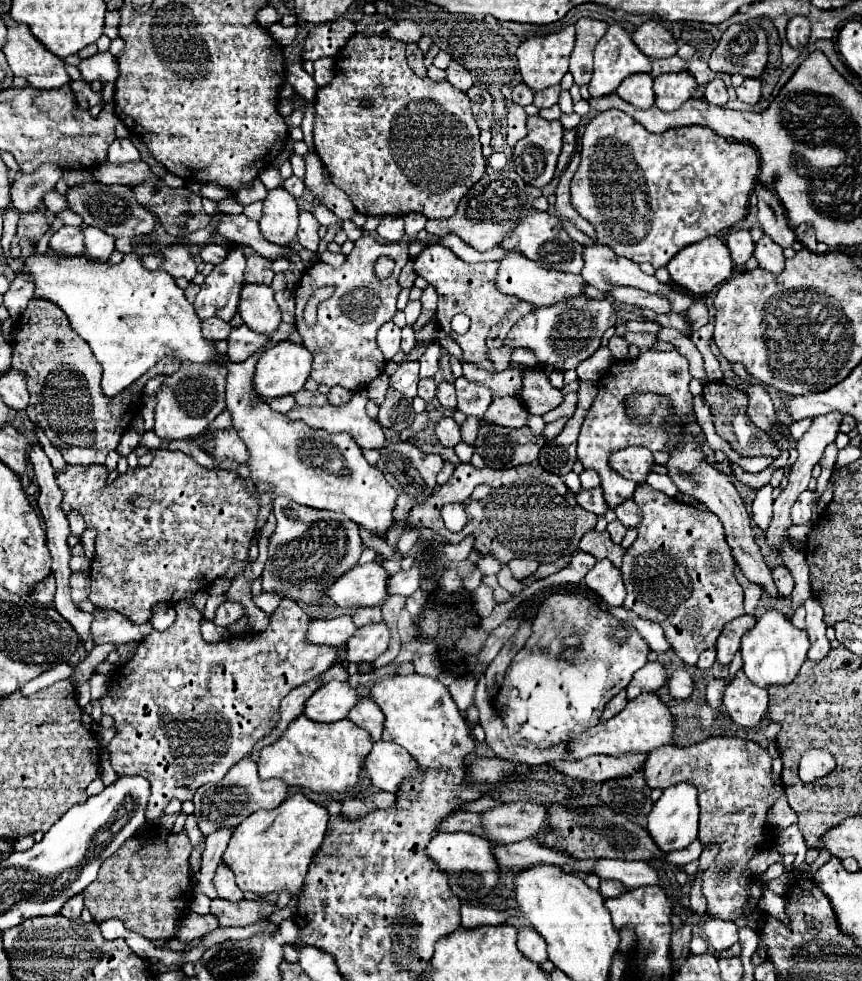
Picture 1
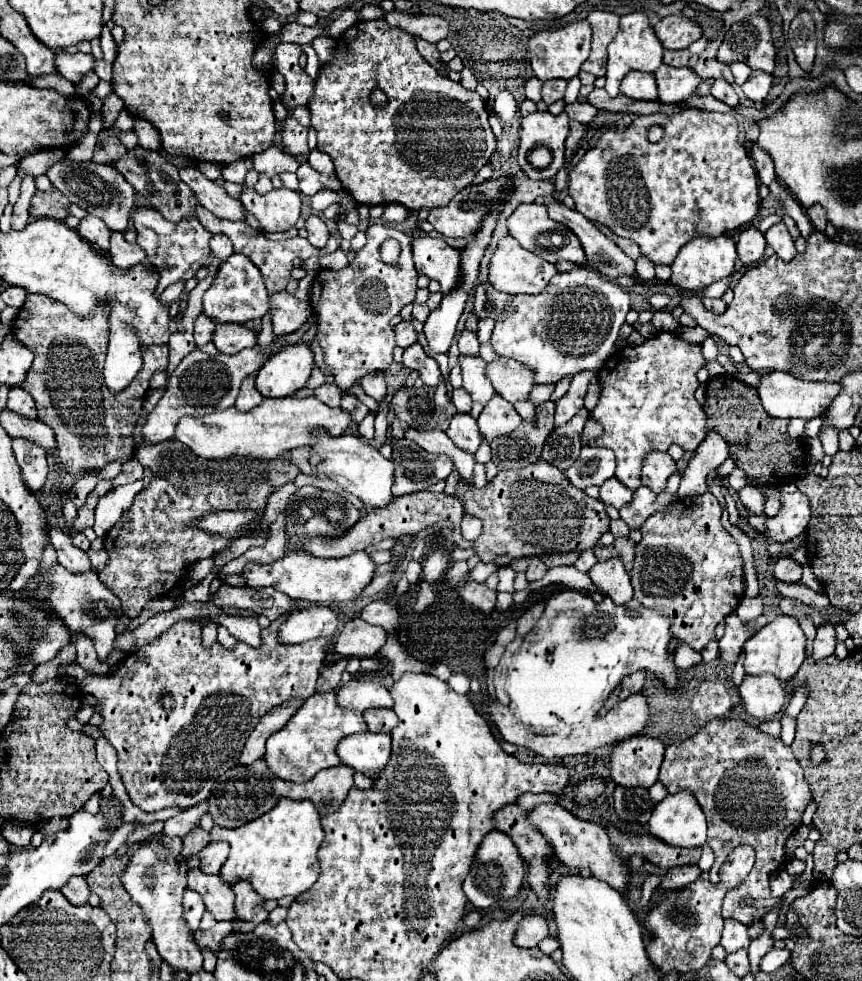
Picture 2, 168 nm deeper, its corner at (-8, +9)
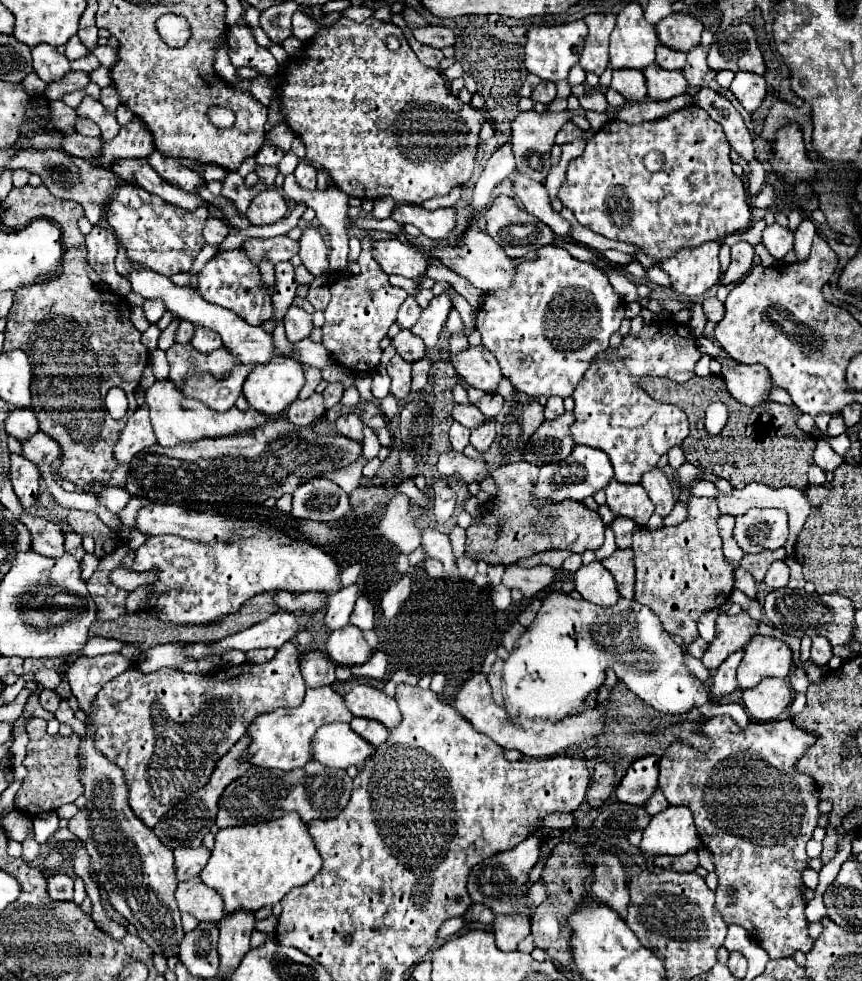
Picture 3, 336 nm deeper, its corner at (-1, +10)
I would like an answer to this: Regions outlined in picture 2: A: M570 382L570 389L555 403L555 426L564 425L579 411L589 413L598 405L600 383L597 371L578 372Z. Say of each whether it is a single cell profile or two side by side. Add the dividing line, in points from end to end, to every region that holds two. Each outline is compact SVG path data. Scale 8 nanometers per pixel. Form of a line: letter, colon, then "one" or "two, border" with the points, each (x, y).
A: two, border (596, 382), (592, 381), (587, 386), (583, 397), (582, 407), (584, 409)

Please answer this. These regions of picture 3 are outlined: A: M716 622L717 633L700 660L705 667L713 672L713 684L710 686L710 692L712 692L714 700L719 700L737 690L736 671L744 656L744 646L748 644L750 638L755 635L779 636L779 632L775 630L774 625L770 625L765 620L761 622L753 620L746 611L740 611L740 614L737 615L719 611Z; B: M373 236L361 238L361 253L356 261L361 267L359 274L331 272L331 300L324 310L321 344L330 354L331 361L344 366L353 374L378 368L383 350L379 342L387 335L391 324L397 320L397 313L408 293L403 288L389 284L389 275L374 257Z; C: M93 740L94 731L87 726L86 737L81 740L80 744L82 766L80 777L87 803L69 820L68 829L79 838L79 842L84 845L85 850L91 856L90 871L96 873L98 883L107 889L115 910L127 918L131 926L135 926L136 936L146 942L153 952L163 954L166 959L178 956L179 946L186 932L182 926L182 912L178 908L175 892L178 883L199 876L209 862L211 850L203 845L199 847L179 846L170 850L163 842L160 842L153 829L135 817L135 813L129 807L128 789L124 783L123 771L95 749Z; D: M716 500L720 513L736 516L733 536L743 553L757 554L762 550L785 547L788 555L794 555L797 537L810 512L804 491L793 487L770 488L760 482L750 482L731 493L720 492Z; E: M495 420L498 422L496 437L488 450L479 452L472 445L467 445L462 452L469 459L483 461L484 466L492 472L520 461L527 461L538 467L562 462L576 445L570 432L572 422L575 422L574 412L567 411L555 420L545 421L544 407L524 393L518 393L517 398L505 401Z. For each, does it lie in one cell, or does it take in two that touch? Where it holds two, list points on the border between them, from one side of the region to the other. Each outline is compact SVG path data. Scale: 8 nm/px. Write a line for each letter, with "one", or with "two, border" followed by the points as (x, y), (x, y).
A: two, border (743, 649), (737, 649), (731, 653), (713, 672)
B: one
C: two, border (172, 850), (176, 871), (175, 877), (178, 882)
D: two, border (736, 517), (751, 508), (778, 508), (783, 510), (787, 514), (789, 526), (784, 546)
E: two, border (544, 420), (526, 441), (523, 451), (524, 460)

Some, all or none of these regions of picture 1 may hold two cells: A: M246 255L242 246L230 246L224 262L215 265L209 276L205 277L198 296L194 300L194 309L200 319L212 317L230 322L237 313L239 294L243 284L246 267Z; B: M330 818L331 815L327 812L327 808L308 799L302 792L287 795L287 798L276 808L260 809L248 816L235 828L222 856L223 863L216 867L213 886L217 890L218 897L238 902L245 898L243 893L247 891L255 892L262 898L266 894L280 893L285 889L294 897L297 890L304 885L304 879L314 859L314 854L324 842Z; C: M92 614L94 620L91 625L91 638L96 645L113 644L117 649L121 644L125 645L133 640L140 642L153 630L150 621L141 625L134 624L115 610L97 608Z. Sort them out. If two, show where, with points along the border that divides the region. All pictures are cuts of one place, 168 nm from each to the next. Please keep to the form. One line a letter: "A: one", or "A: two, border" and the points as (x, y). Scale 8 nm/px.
A: one
B: two, border (223, 863), (230, 868), (234, 874), (236, 885), (243, 892)
C: one

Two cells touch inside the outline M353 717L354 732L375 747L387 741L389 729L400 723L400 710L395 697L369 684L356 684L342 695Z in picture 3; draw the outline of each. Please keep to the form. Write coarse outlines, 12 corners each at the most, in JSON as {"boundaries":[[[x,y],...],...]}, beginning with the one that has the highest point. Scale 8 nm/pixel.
{"boundaries":[[[369,684],[342,695],[353,717],[390,729],[400,723],[395,697]],[[354,716],[351,729],[379,747],[389,729],[368,718]]]}

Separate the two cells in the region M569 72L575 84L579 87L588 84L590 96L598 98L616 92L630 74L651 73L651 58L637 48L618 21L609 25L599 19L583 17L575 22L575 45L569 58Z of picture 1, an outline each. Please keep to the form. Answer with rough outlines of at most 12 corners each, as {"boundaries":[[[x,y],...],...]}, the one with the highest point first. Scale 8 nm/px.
{"boundaries":[[[575,22],[569,72],[579,87],[590,83],[596,43],[609,24]],[[616,21],[596,43],[590,96],[651,73],[651,58]]]}

